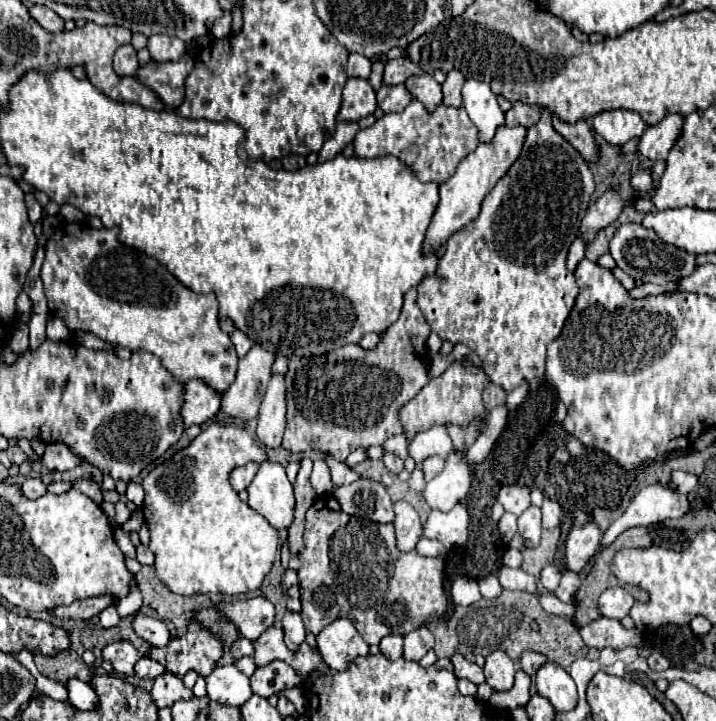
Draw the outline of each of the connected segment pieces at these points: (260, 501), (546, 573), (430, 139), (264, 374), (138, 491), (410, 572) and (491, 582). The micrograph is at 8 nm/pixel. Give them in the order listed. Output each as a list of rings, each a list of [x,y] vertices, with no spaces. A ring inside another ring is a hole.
[[[265,461],[253,483],[247,487],[249,507],[261,513],[275,529],[287,529],[295,517],[293,485],[285,475],[285,467],[279,463]]]
[[[547,565],[547,567],[541,571],[541,577],[539,577],[541,585],[543,585],[549,593],[553,593],[553,591],[559,587],[559,579],[561,579],[561,569],[559,569],[557,565]]]
[[[413,99],[405,111],[383,115],[371,127],[361,129],[355,135],[353,145],[357,157],[375,159],[395,155],[405,165],[409,165],[421,181],[443,183],[455,173],[457,163],[475,151],[479,145],[479,129],[471,123],[463,107],[443,107],[441,103],[435,107],[435,111],[427,111],[423,103]]]
[[[253,345],[251,351],[239,359],[237,379],[221,399],[221,409],[227,415],[245,421],[257,417],[261,399],[271,379],[273,361],[275,355],[259,345]]]
[[[131,481],[131,483],[127,483],[127,499],[129,501],[133,501],[137,507],[141,507],[143,505],[143,487],[139,485],[139,483],[135,483],[135,481]]]
[[[319,495],[309,507],[305,553],[299,569],[301,617],[307,631],[317,635],[335,619],[349,617],[367,645],[377,645],[391,633],[407,635],[415,627],[435,623],[445,615],[443,577],[443,559],[397,549],[391,523],[381,525],[347,515],[333,495]]]
[[[489,575],[485,579],[478,581],[481,595],[486,599],[493,599],[494,596],[500,596],[503,588],[499,584],[496,575]]]

